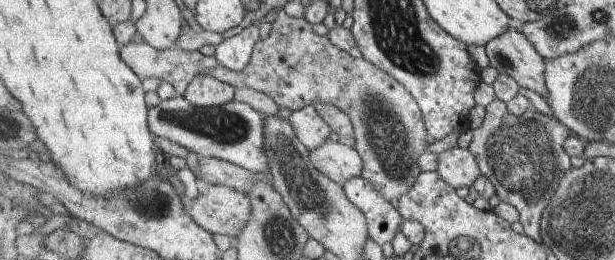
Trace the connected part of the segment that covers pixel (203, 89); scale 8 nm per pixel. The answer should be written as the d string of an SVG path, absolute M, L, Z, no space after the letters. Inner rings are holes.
M205 74L197 75L186 90L185 97L192 105L222 106L234 101L234 85Z

